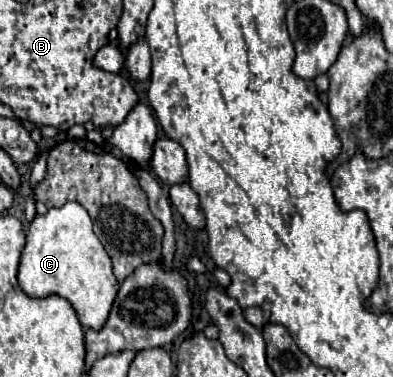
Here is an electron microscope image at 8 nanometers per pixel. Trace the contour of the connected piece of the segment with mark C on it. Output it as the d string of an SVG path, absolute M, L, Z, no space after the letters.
M79 202L49 208L45 216L37 216L29 224L27 244L17 268L17 282L27 296L63 296L75 308L81 326L93 330L105 326L119 290L111 258L95 236L93 222Z

